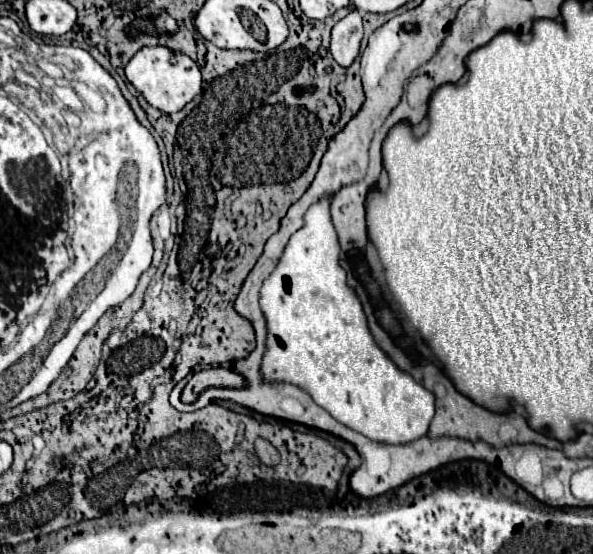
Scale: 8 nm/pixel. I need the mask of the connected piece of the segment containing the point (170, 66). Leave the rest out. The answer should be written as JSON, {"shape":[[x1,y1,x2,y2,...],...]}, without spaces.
{"shape":[[165,46,139,50,125,66,125,76,153,108,167,114,179,112,202,93,202,75,195,62,189,56,171,56,171,50]]}

